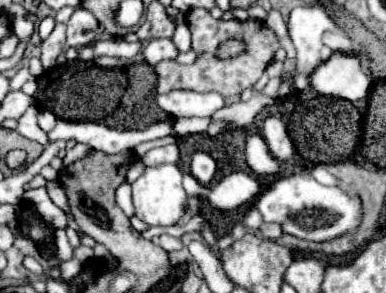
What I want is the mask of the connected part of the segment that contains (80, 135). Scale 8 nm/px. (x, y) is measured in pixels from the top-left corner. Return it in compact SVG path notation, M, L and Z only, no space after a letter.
M57 119L55 127L47 133L49 141L77 141L91 145L93 149L101 149L105 153L121 153L125 149L133 149L139 143L159 139L173 133L171 121L159 121L147 127L145 131L117 131L99 123L75 123Z

